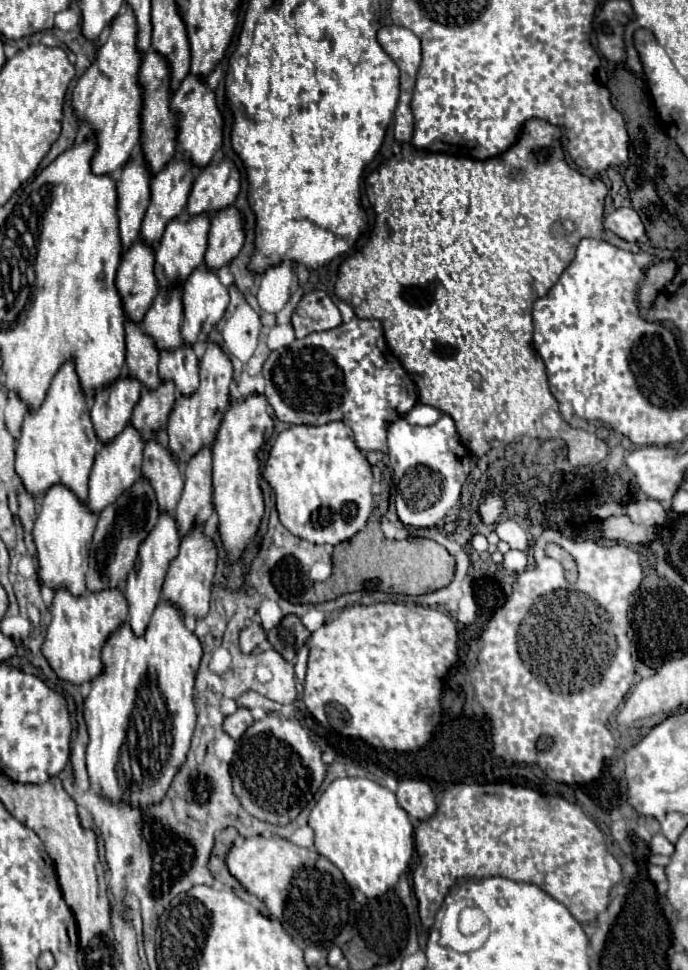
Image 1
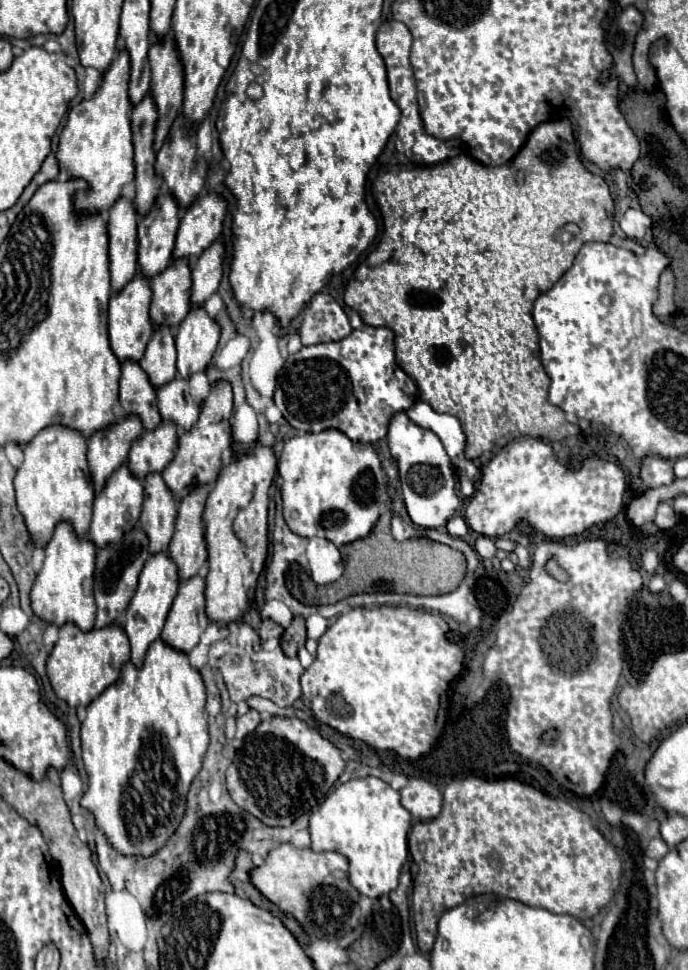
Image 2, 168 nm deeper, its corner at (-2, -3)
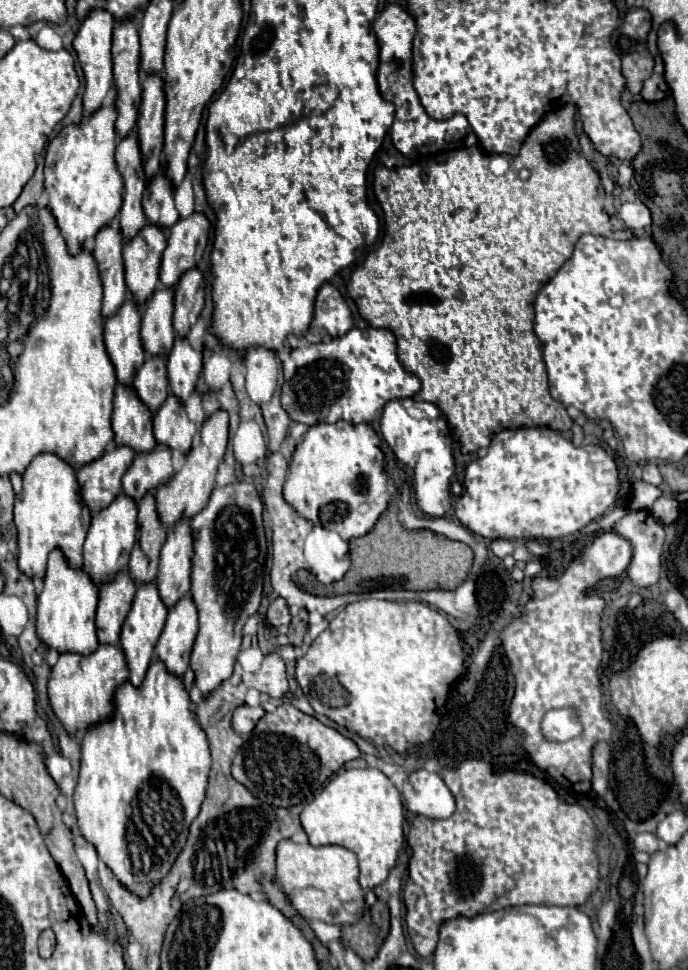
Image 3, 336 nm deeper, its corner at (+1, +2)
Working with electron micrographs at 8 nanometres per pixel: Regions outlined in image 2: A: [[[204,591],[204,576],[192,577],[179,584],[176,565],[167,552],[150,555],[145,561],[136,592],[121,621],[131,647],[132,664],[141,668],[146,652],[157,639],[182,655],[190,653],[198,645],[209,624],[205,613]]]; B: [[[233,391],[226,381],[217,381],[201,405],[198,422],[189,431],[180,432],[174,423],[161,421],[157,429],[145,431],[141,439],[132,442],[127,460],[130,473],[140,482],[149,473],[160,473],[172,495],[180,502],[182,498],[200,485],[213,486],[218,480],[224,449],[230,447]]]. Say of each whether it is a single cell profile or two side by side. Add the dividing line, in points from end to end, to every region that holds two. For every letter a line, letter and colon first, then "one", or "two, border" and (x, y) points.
A: two, border (179, 584), (160, 630), (159, 638)
B: two, border (179, 433), (174, 454), (161, 473)

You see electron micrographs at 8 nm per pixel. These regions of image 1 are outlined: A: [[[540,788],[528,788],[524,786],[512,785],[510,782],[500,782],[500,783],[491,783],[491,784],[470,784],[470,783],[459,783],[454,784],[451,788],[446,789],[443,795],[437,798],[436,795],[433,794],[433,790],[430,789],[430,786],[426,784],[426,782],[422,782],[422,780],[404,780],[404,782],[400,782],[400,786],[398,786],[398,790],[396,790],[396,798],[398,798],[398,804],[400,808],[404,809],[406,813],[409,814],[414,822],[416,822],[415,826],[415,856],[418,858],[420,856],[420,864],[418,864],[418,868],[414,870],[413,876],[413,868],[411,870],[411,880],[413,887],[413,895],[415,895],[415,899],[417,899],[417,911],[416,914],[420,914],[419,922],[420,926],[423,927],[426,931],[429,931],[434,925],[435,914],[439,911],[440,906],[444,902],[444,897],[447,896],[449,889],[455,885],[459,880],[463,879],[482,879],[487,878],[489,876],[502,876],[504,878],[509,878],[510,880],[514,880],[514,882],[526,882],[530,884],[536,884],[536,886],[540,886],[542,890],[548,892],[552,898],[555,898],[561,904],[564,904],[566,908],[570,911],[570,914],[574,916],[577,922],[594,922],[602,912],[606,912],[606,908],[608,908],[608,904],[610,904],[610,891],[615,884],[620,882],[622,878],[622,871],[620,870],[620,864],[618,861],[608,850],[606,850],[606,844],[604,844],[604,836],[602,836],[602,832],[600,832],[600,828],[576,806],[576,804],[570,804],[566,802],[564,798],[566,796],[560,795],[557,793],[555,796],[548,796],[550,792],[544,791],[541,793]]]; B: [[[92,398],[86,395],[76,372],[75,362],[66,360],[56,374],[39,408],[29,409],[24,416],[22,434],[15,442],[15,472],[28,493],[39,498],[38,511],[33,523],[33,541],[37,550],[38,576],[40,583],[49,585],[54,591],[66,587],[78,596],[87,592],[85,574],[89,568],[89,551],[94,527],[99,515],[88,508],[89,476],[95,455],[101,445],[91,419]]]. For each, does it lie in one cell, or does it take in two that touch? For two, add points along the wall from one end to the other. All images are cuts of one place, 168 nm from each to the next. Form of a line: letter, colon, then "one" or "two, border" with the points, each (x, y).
A: two, border (438, 798), (434, 812), (426, 819), (416, 822)
B: two, border (39, 499), (54, 483), (63, 483), (82, 500), (86, 501)

